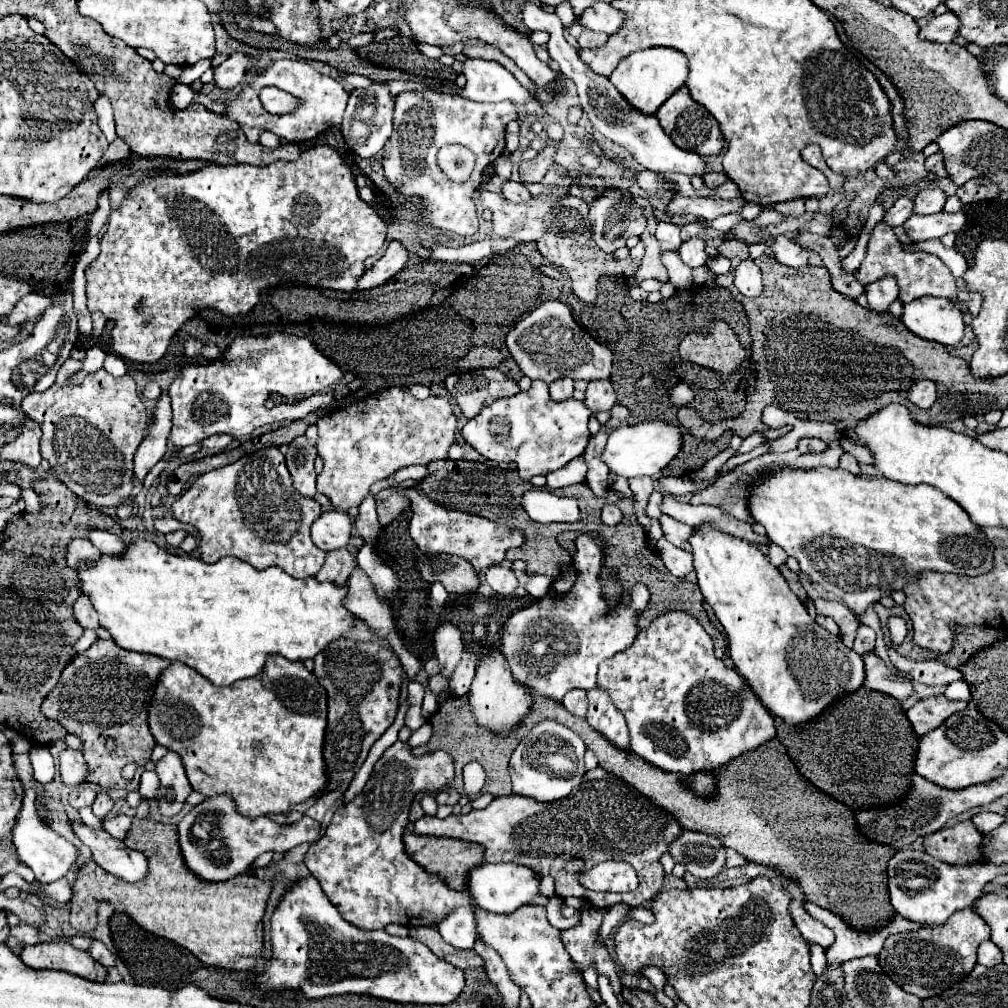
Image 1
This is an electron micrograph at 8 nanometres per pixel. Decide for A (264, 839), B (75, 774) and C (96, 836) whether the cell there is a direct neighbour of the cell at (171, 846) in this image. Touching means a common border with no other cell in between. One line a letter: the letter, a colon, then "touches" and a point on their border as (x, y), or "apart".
A: touches (193, 873)
B: apart
C: touches (118, 877)

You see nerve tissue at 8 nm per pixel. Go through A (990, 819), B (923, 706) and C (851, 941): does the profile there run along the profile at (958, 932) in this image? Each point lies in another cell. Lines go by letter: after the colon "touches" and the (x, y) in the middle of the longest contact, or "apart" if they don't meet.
A: apart
B: apart
C: touches (898, 932)

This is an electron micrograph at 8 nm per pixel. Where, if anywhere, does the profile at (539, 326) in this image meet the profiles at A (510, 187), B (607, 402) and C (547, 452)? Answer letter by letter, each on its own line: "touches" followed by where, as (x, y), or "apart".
A: apart
B: touches (599, 379)
C: touches (541, 380)

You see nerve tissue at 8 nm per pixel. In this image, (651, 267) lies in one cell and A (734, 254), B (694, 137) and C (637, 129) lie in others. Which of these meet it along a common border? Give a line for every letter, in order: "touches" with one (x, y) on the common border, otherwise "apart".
A: apart
B: apart
C: apart

